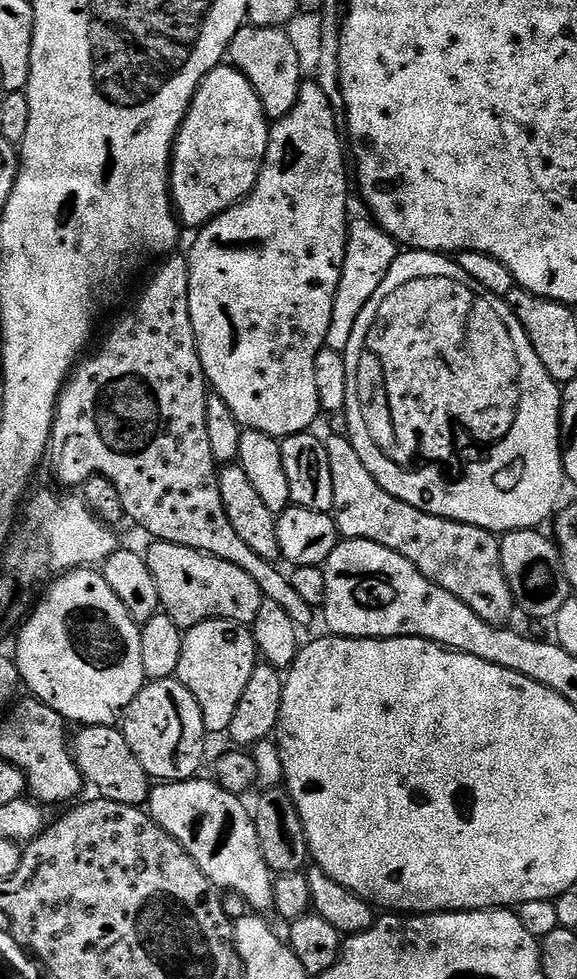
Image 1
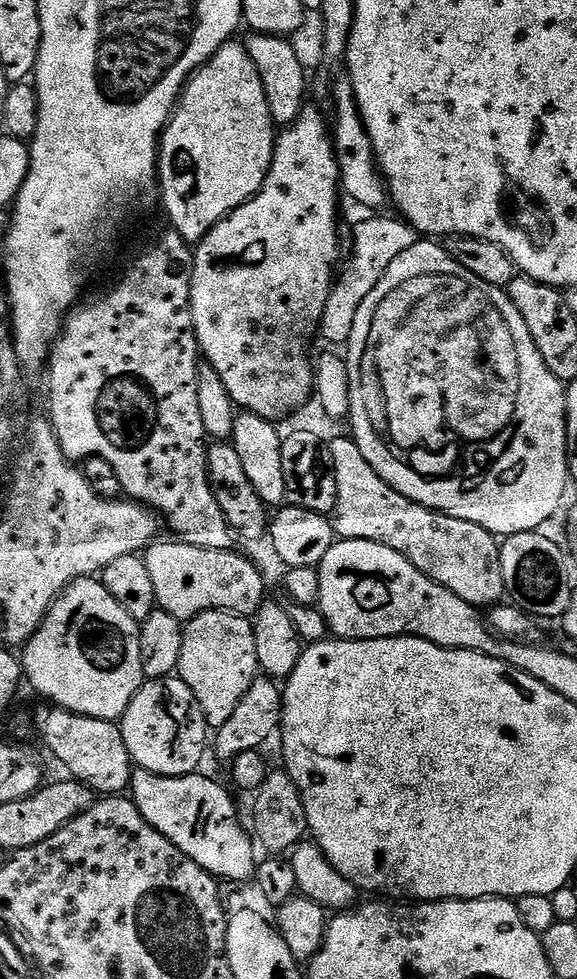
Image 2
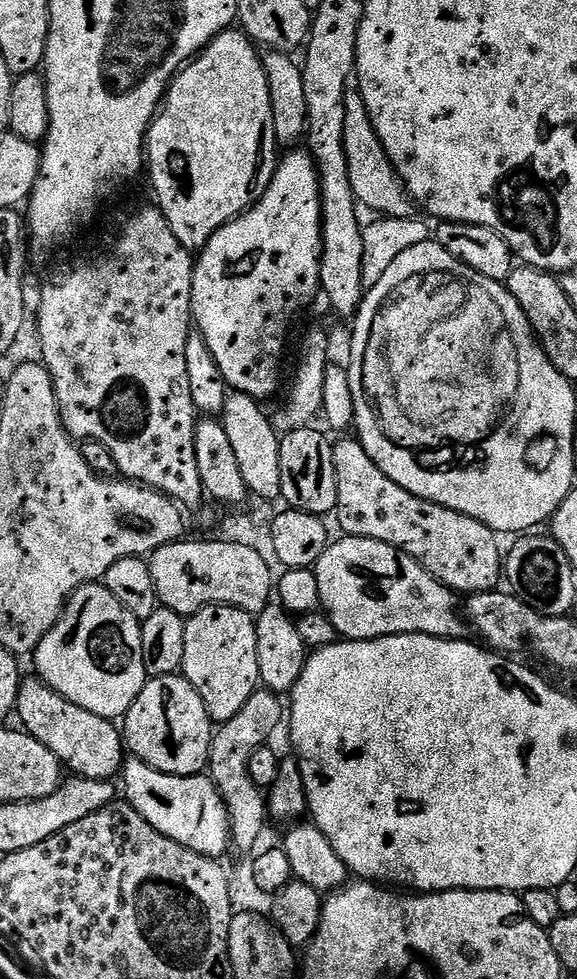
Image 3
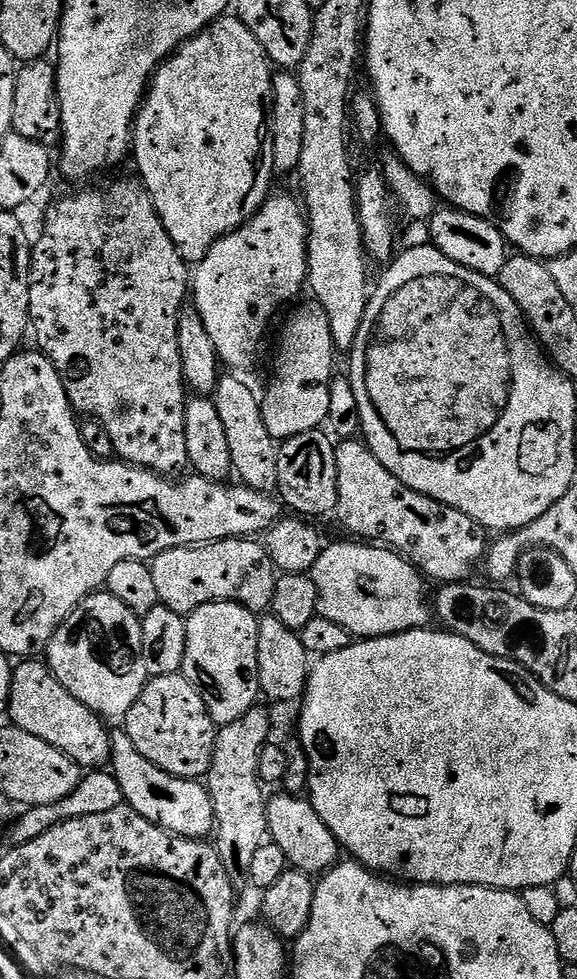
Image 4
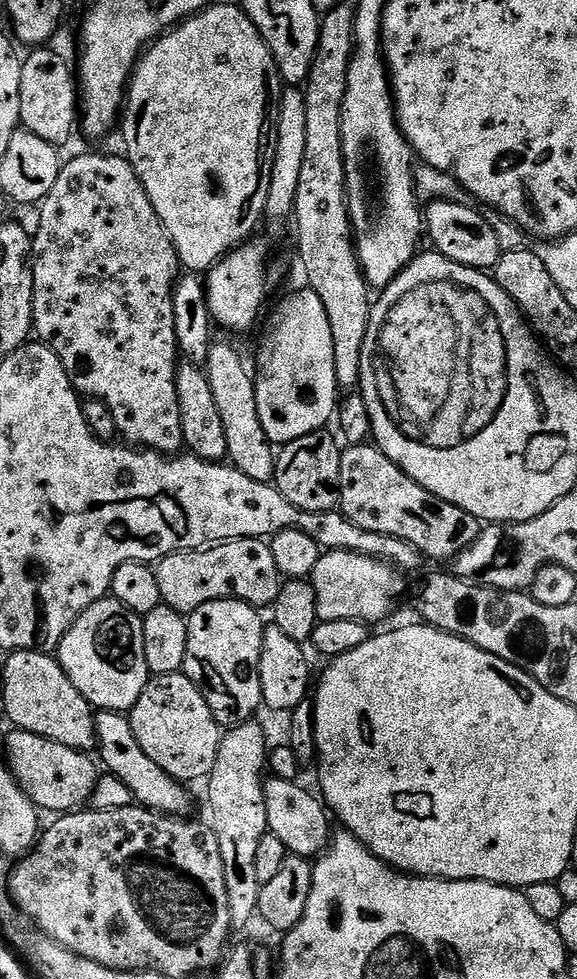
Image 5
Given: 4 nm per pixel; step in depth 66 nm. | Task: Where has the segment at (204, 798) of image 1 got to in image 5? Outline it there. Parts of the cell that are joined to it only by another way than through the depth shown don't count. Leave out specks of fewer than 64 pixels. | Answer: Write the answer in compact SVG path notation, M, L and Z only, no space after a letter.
M103 710L96 712L96 743L101 756L99 759L102 764L104 759L104 764L108 767L105 769L111 775L122 778L126 786L130 786L137 805L161 814L171 814L177 818L187 813L184 812L188 808L188 792L184 789L187 787L172 776L167 776L162 766L158 766L158 762L151 760L146 750L142 750L142 746L138 746L138 738L134 738L132 721L125 713Z

